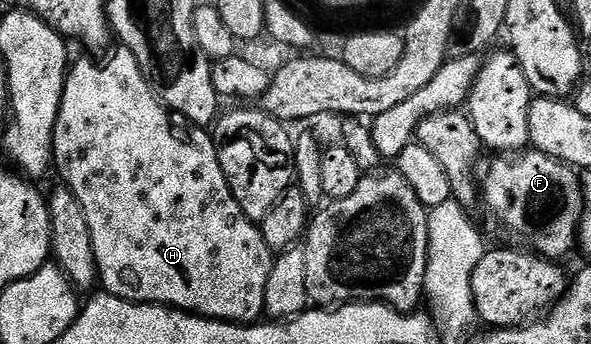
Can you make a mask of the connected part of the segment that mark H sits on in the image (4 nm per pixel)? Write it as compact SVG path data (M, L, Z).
M124 46L118 49L118 52L106 64L92 64L89 60L81 60L77 65L74 63L68 69L61 109L57 115L53 135L55 172L65 179L62 181L75 194L79 206L83 206L87 226L91 230L91 246L95 246L95 262L100 283L110 296L117 296L121 300L131 300L134 304L163 304L167 308L175 308L211 320L252 326L262 319L265 312L265 291L267 278L271 278L274 253L269 251L260 227L254 221L249 220L247 214L243 214L239 202L235 202L235 194L231 194L231 186L227 186L223 166L219 166L217 145L209 138L205 138L202 144L188 144L173 129L166 105L159 99L156 91L152 92L149 89L152 88L150 81L145 79L139 62L131 54L131 50Z

